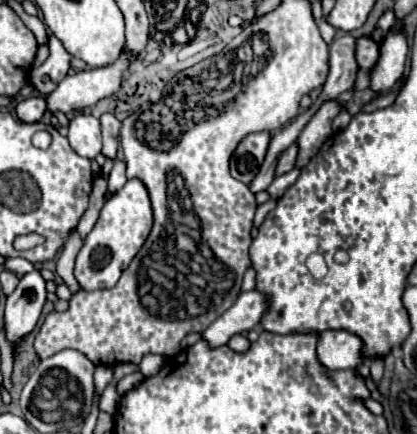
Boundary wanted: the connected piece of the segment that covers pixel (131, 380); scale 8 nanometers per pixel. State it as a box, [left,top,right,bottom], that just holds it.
[117,371,143,395]

